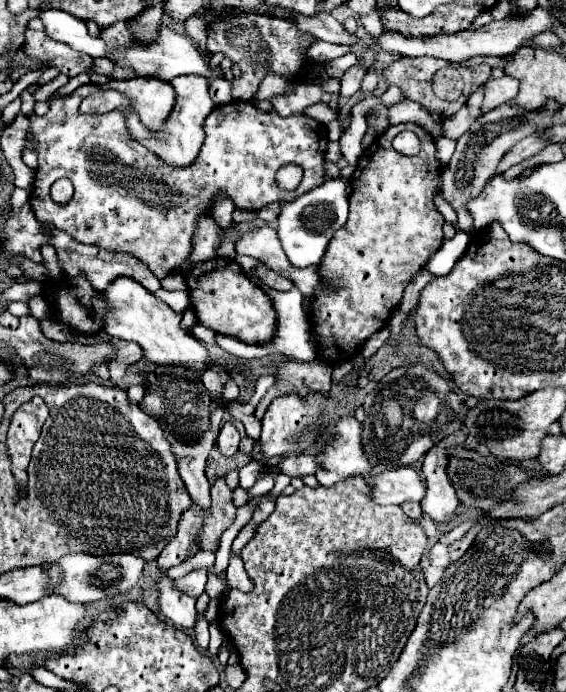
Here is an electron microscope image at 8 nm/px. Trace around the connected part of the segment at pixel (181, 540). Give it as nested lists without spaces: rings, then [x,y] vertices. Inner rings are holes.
[[[217,478],[211,484],[211,506],[209,508],[201,508],[197,504],[191,504],[191,508],[181,514],[179,526],[177,526],[177,534],[167,542],[167,546],[163,548],[163,552],[157,558],[159,572],[167,574],[167,570],[171,566],[181,564],[187,558],[187,554],[189,554],[189,550],[193,546],[199,546],[201,550],[215,552],[221,534],[235,522],[235,514],[237,514],[237,506],[233,504],[233,490],[225,484],[225,478]]]

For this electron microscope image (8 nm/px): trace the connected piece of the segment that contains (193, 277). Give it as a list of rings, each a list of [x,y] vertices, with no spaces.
[[[213,258],[207,262],[189,264],[185,272],[185,282],[189,288],[191,308],[197,314],[197,320],[211,328],[217,334],[227,334],[245,344],[267,344],[275,336],[275,308],[271,306],[271,298],[265,296],[263,288],[259,288],[243,268],[229,258]]]

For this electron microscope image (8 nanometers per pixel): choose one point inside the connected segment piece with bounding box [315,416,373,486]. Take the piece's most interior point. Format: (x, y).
(346, 457)

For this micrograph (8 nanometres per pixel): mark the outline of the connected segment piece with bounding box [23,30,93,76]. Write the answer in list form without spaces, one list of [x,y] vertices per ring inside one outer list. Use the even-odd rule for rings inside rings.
[[[27,30],[23,50],[39,62],[49,62],[67,76],[77,76],[93,68],[93,58],[75,52],[69,44],[51,40],[43,30]]]

